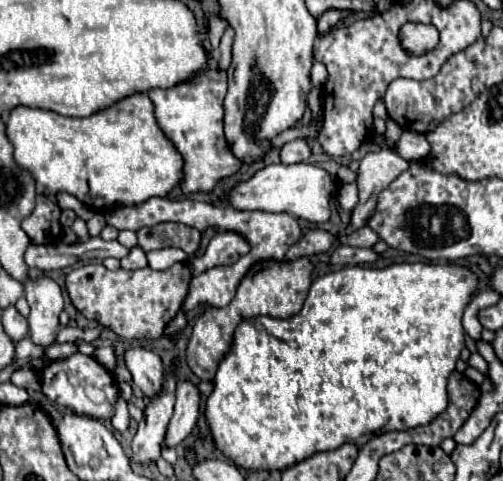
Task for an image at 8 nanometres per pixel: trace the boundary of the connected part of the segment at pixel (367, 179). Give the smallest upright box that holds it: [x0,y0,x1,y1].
[347,149,409,227]

